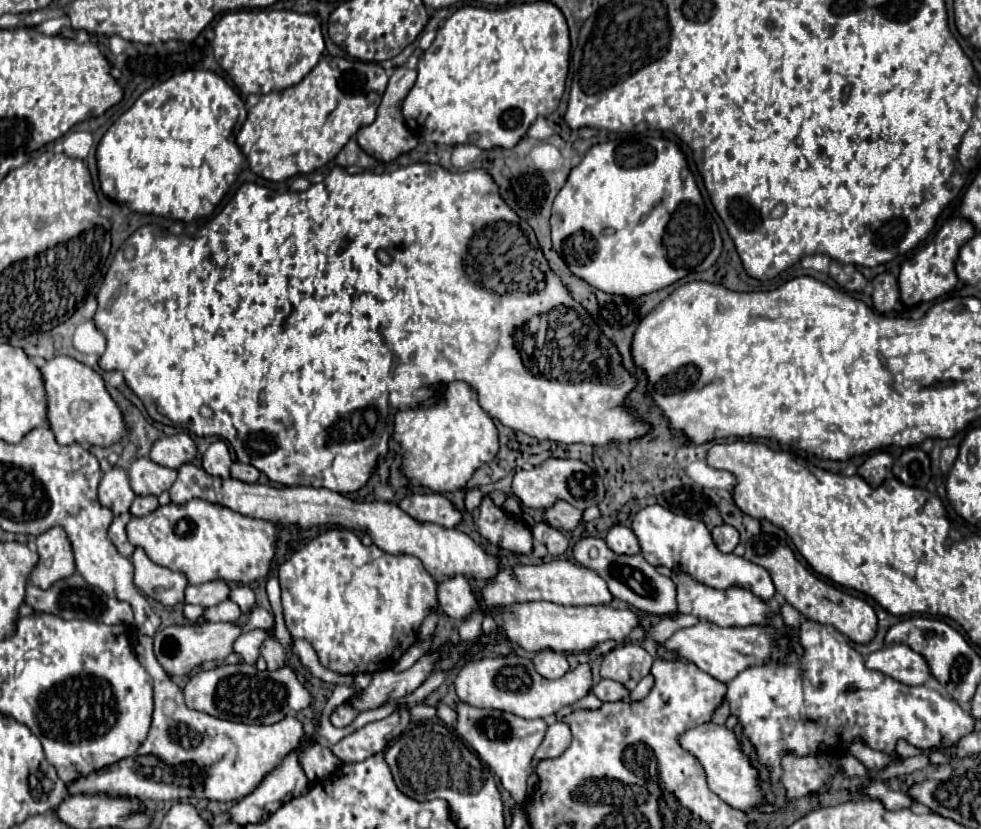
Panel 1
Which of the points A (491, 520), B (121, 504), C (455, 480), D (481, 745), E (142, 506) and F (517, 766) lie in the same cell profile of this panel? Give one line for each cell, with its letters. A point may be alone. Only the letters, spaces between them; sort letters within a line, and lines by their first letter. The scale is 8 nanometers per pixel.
A
B
C
D F
E

